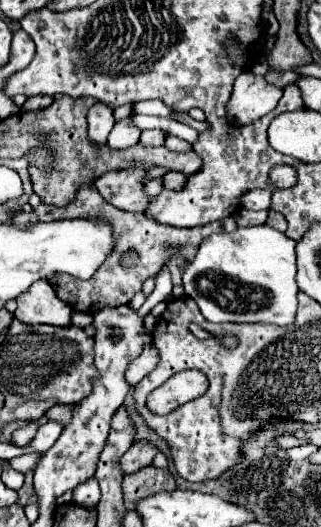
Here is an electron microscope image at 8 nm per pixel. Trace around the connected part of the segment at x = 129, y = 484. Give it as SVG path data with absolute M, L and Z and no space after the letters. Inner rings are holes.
M146 466L136 474L126 474L122 480L122 490L124 490L126 510L132 510L134 502L148 494L154 494L160 490L176 490L176 482L168 468Z

